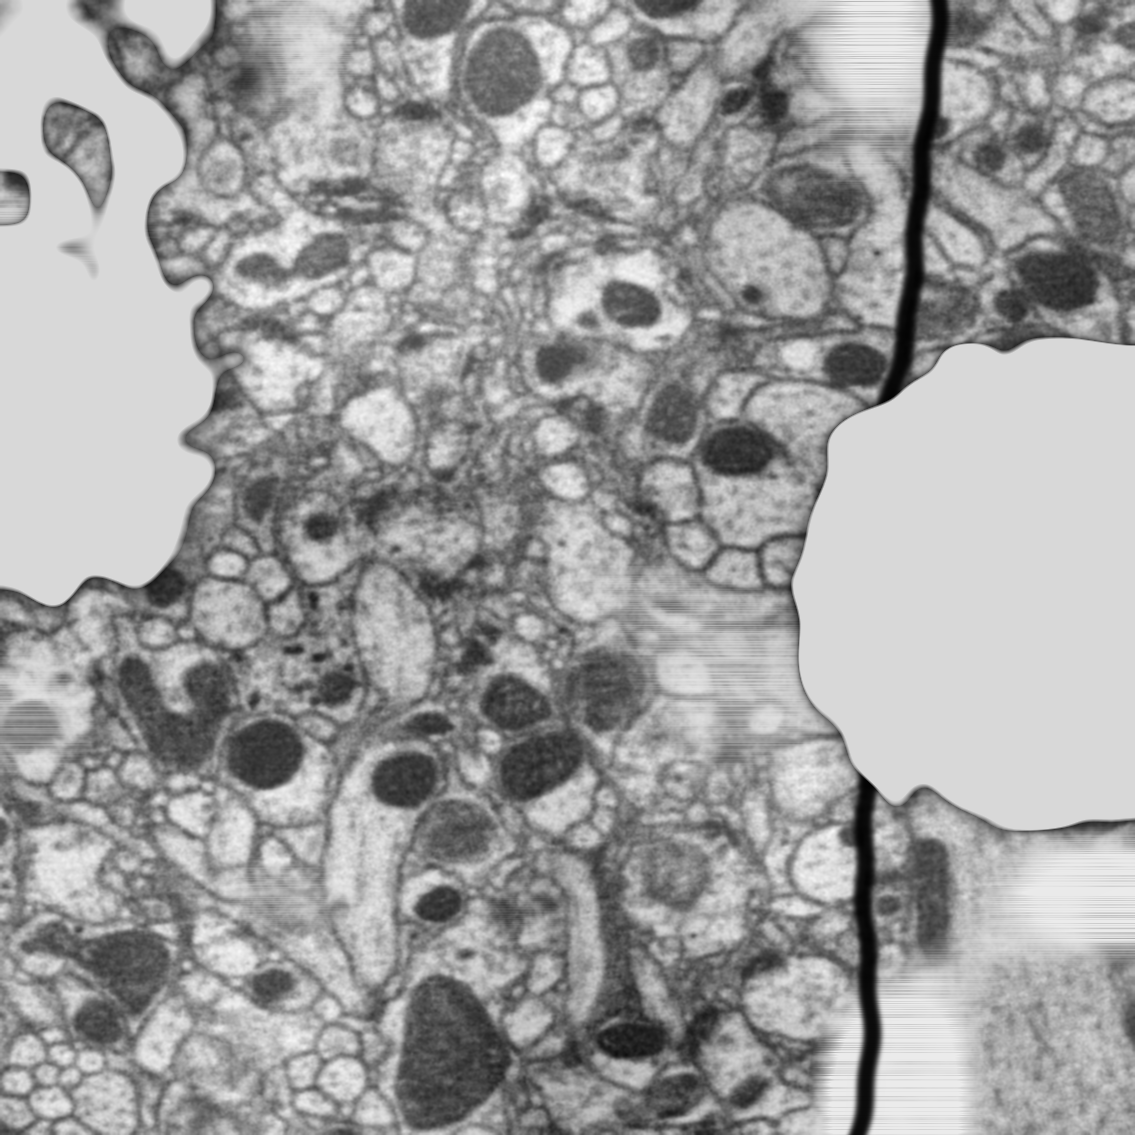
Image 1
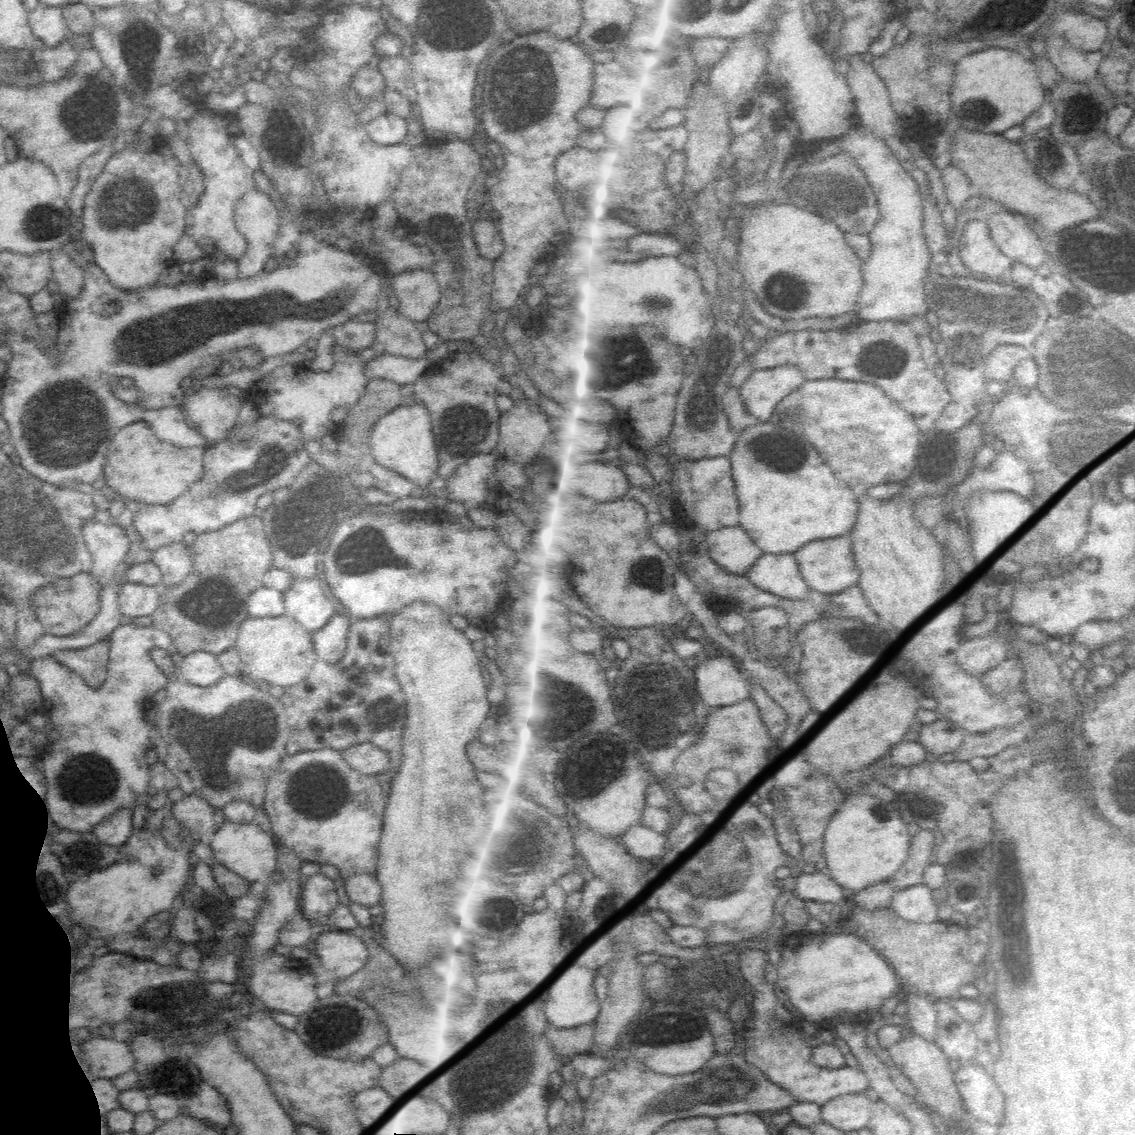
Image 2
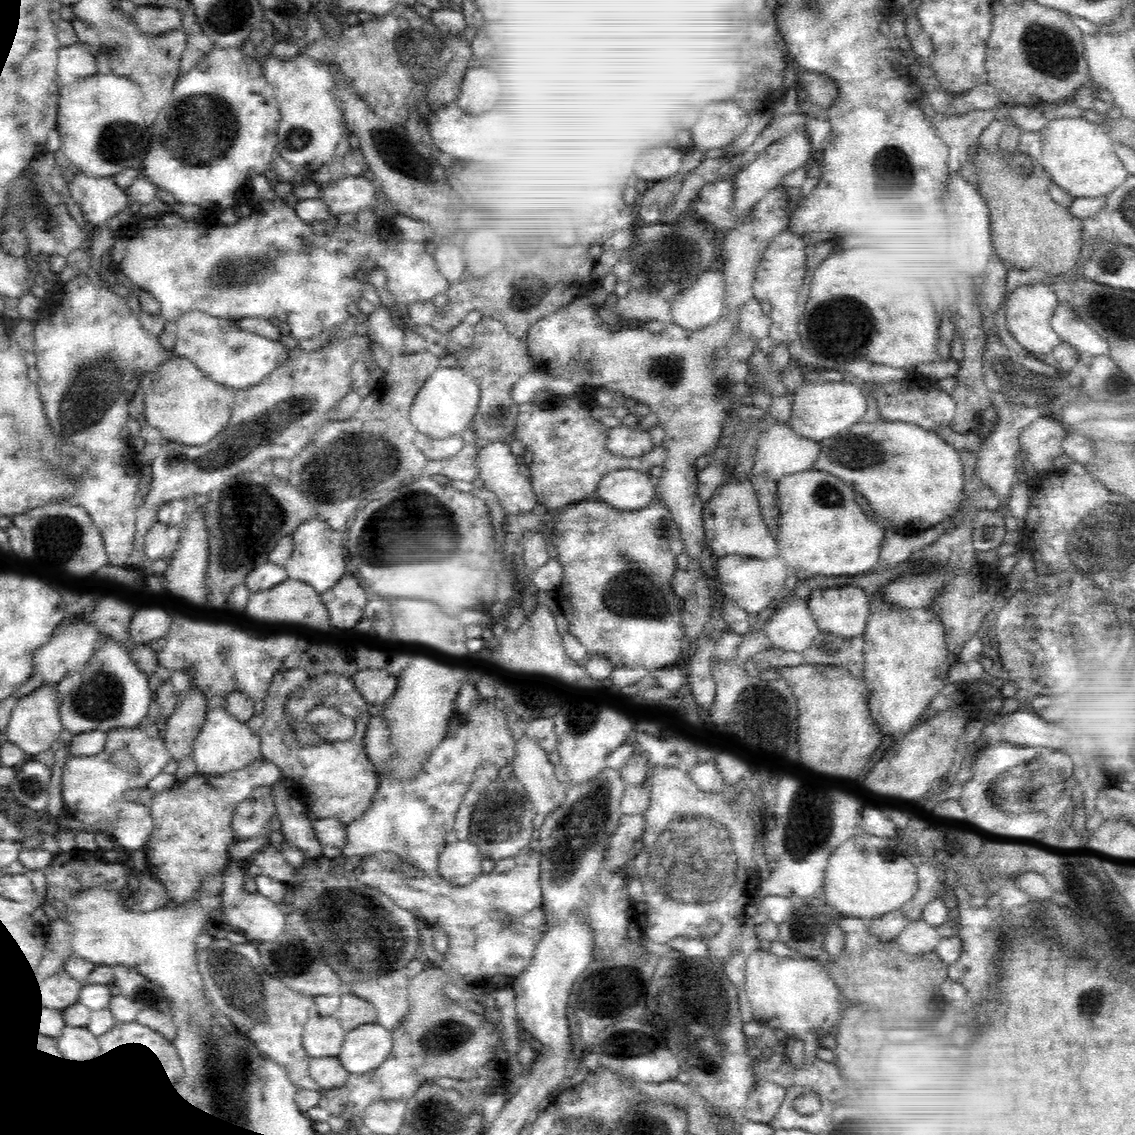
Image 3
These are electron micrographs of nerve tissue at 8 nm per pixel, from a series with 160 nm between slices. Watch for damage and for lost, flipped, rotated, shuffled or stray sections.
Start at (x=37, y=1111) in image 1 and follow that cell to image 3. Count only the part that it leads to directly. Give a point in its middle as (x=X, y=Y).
(x=79, y=1045)

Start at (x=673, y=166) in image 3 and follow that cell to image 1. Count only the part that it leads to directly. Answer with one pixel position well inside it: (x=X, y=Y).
(x=552, y=144)

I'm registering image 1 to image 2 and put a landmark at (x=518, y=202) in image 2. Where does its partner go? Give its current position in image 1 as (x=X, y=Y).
(x=500, y=180)

